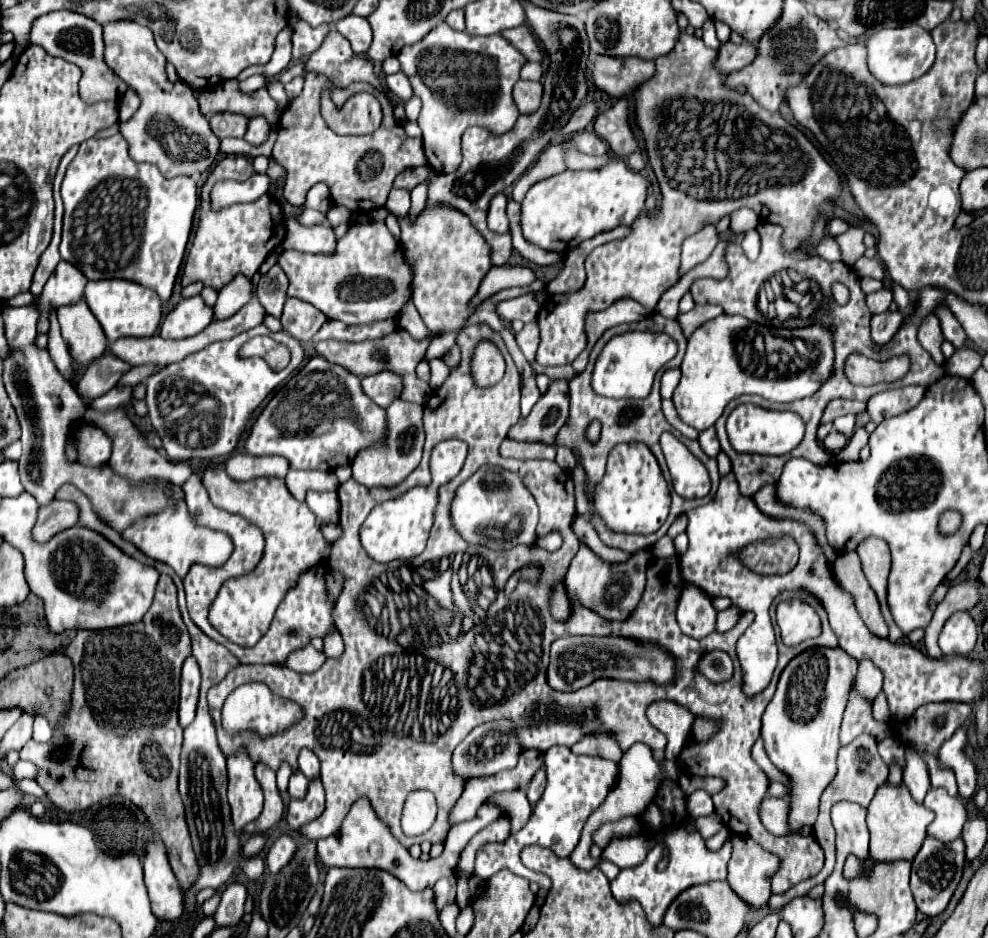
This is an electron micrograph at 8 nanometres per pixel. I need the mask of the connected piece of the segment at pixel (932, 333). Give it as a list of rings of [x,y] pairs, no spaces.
[[[930,314],[928,318],[924,318],[924,322],[920,324],[920,330],[918,330],[918,342],[922,344],[922,348],[926,348],[934,362],[936,364],[944,364],[944,354],[940,350],[942,342],[944,342],[944,336],[942,336],[942,328],[940,328],[940,320],[936,314]]]

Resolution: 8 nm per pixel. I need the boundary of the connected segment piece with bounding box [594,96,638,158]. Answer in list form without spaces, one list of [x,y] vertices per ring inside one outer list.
[[[624,96],[610,110],[598,114],[594,120],[594,132],[604,138],[610,150],[620,158],[636,152],[638,140],[630,126],[630,98]]]

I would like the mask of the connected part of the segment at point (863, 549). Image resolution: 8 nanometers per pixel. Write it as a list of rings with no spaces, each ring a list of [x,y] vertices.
[[[866,538],[858,544],[856,548],[860,560],[862,560],[862,568],[864,568],[864,574],[870,582],[870,586],[874,588],[878,600],[880,600],[880,606],[882,606],[882,614],[890,626],[890,640],[900,640],[904,634],[902,630],[898,628],[898,624],[894,622],[892,618],[892,612],[888,608],[888,602],[886,602],[886,590],[888,590],[888,574],[890,574],[890,566],[892,566],[892,560],[890,560],[890,550],[888,550],[888,544],[880,538]]]

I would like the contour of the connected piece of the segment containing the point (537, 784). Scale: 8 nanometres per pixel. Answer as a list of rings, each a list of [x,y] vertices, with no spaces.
[[[542,766],[536,774],[534,774],[534,778],[532,778],[532,782],[530,782],[530,790],[528,790],[528,800],[530,800],[530,804],[534,804],[540,796],[542,796],[542,792],[544,792],[544,786],[546,786],[546,772],[544,772],[546,768]]]

